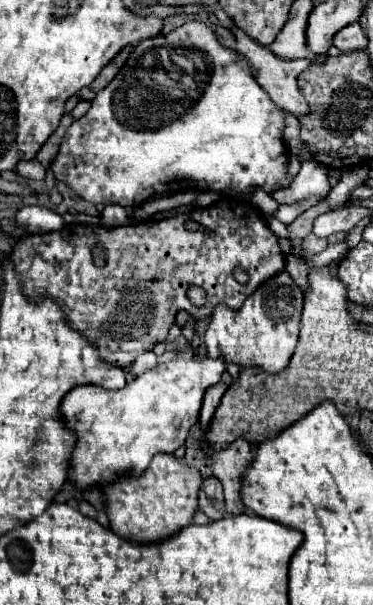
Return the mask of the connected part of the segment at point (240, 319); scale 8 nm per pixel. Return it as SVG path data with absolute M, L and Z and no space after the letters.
M282 271L276 277L260 285L242 305L240 311L230 311L220 305L208 325L204 335L208 357L222 357L226 363L236 363L240 367L260 367L268 373L280 373L290 363L294 355L300 315L302 315L302 291L292 281L292 277Z

